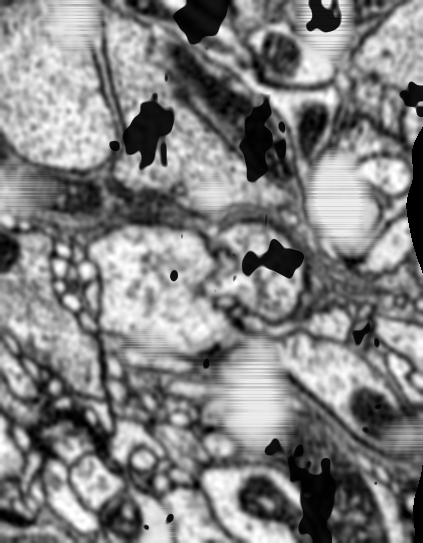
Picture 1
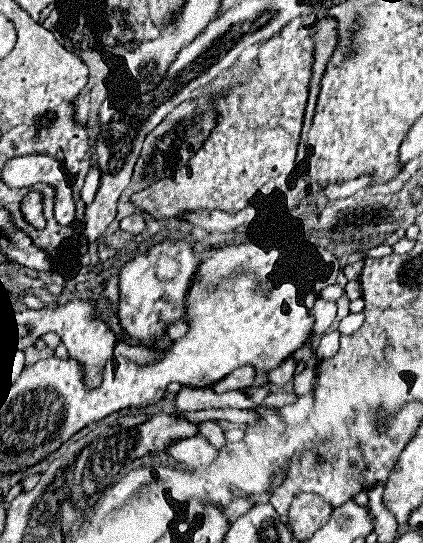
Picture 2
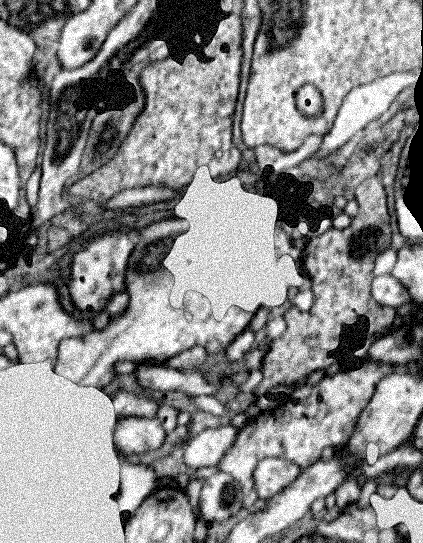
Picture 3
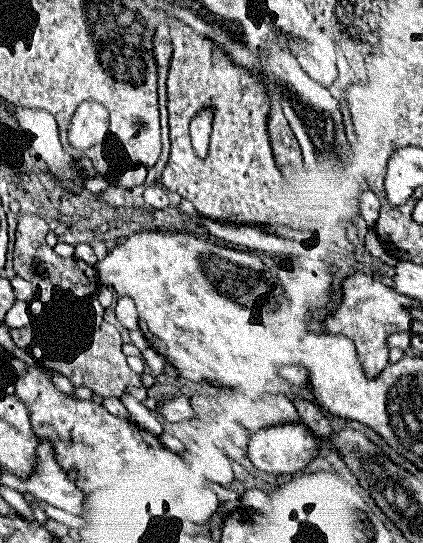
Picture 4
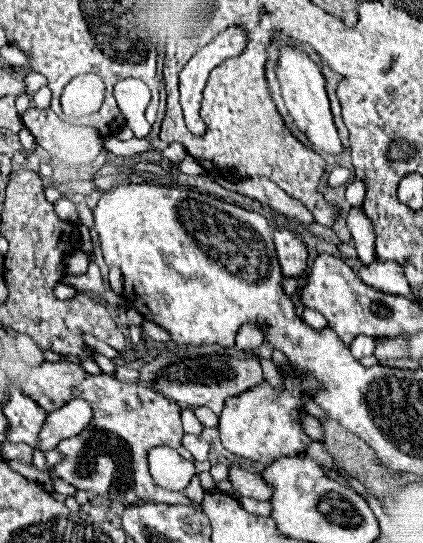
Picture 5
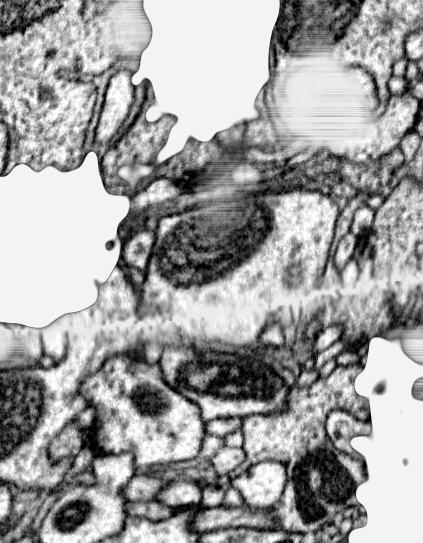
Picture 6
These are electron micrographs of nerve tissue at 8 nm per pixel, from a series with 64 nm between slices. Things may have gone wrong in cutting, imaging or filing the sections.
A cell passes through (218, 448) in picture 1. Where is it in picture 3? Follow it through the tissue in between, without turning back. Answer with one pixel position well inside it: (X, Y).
(136, 436)

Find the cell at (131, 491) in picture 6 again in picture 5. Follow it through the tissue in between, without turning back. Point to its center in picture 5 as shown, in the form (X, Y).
(245, 484)

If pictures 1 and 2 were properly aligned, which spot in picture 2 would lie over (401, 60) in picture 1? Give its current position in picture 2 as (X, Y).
(41, 84)

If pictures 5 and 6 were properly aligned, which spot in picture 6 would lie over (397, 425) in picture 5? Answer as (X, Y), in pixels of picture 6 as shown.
(19, 424)

